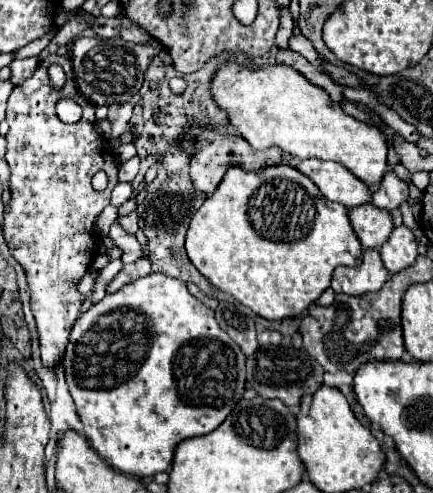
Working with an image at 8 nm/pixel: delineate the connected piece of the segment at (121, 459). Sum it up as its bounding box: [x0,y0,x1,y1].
[64,273,246,477]

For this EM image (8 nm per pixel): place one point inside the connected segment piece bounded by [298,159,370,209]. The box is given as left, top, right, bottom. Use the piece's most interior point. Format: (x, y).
(336, 183)

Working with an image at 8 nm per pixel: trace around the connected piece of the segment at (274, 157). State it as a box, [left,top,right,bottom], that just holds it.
[190,129,282,195]

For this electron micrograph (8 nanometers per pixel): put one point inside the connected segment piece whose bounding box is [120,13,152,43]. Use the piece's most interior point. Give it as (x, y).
(130, 32)

